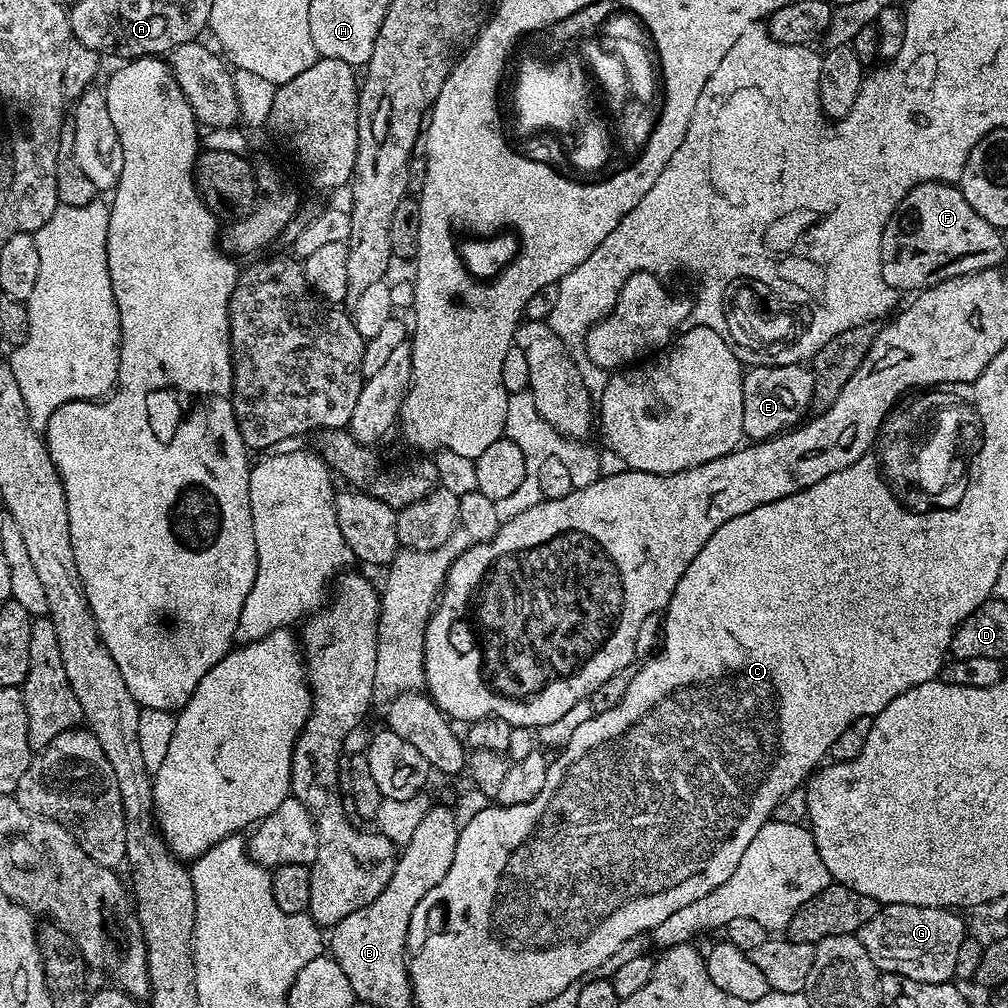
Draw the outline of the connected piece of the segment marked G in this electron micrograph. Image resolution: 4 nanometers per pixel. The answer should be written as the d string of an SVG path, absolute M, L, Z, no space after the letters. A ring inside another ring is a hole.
M885 904L878 914L859 930L862 946L881 973L893 972L918 982L946 984L954 977L954 962L966 935L964 920L959 911L930 906Z

